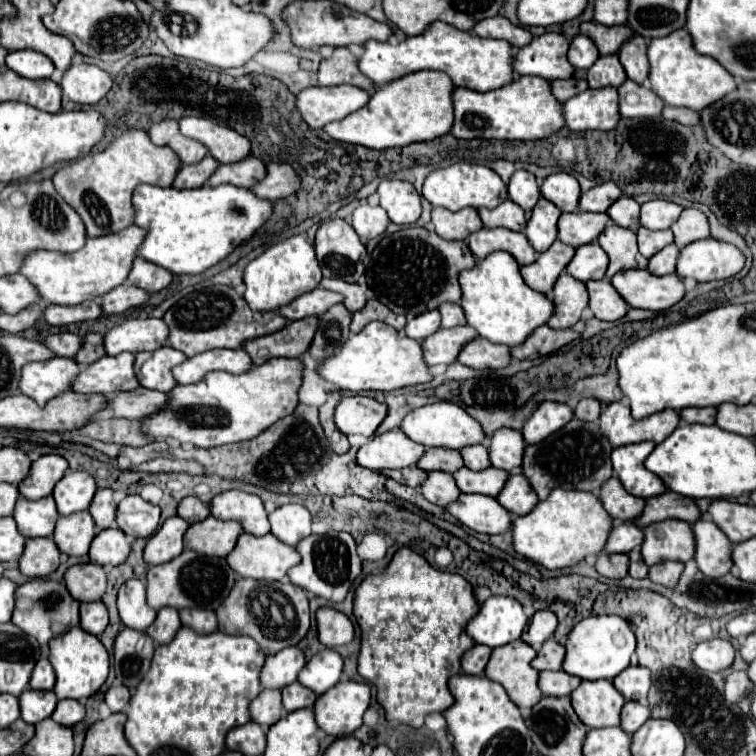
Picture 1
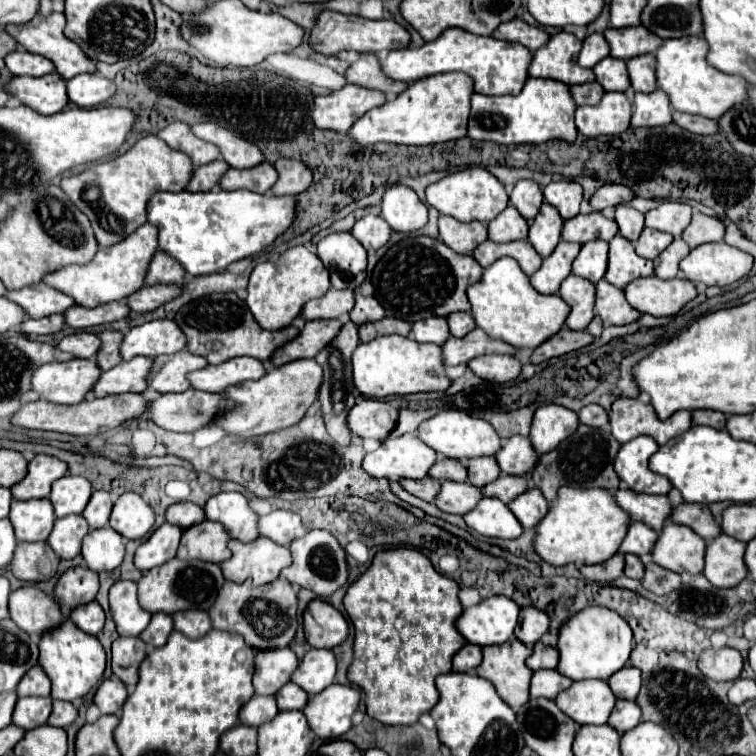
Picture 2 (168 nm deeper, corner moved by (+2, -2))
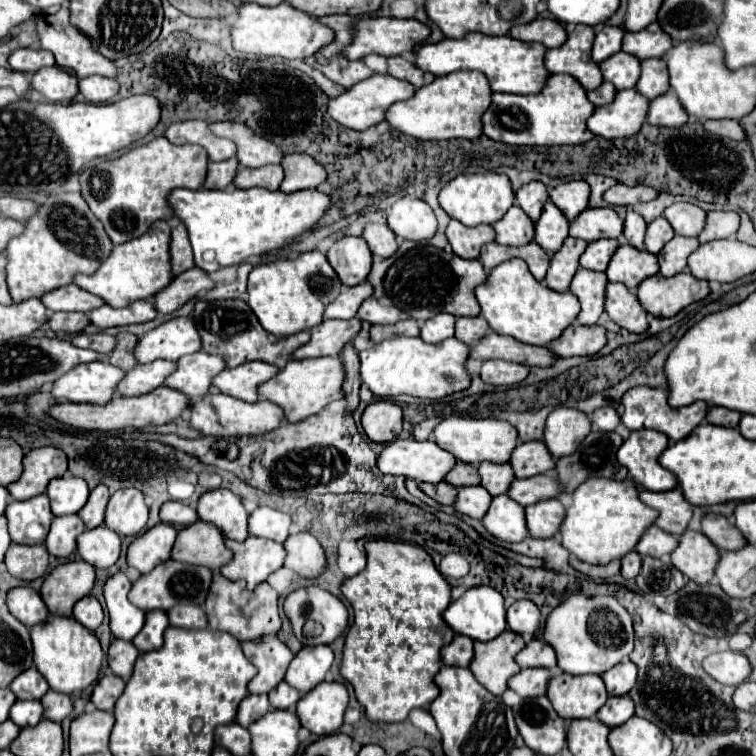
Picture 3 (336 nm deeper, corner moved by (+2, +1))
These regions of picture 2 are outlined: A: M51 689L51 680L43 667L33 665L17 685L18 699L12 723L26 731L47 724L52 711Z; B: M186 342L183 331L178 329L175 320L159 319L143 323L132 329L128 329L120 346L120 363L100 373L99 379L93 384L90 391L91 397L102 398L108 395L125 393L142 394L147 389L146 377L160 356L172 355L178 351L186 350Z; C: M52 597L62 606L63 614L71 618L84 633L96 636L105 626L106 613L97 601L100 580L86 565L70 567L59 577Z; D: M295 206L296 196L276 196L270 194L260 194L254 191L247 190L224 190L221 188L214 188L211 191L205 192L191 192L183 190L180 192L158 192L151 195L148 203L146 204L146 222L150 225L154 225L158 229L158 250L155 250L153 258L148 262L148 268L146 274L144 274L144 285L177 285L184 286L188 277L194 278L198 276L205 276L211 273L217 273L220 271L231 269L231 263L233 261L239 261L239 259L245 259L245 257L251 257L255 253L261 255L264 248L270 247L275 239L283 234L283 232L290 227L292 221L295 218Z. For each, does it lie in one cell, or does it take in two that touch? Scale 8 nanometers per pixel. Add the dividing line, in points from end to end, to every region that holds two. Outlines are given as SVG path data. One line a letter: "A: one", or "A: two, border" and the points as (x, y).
A: two, border (49, 696), (28, 695), (18, 697)
B: two, border (122, 360), (138, 355), (151, 356), (155, 360)
C: two, border (94, 600), (79, 604), (69, 616)
D: two, border (157, 250), (176, 260), (182, 266), (187, 277)

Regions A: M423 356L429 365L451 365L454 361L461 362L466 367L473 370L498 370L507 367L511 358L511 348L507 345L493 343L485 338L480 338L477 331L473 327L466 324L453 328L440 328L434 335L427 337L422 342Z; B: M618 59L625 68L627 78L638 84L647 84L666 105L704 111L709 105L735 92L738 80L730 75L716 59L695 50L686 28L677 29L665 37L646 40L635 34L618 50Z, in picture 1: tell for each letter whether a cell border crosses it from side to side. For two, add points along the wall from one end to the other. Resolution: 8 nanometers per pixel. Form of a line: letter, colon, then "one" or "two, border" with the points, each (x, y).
A: two, border (479, 338), (471, 339), (458, 353), (458, 359)
B: two, border (649, 41), (645, 51), (649, 64), (647, 83)

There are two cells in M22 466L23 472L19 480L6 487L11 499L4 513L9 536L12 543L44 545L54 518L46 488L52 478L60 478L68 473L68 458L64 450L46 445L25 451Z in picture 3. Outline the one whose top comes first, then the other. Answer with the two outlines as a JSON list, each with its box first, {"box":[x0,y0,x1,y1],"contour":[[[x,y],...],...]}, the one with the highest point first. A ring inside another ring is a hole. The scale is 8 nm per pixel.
[{"box":[6,445,68,500],"contour":[[[46,445],[25,451],[22,466],[19,480],[6,487],[11,500],[29,500],[46,493],[52,478],[68,473],[68,458],[64,450]]]},{"box":[4,493,54,545],"contour":[[[46,493],[29,498],[29,500],[9,501],[4,515],[7,517],[8,532],[12,543],[26,545],[44,545],[54,518],[50,510],[49,497],[46,496]]]}]

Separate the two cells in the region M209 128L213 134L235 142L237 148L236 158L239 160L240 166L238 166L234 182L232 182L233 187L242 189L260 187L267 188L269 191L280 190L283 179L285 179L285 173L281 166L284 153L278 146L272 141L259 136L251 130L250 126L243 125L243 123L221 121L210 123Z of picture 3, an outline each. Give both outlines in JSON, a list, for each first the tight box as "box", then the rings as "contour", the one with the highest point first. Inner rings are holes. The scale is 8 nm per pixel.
[{"box":[209,121,283,168],"contour":[[[221,121],[210,123],[209,128],[213,134],[235,142],[236,158],[240,165],[260,168],[260,166],[267,166],[267,164],[281,165],[283,161],[283,151],[272,141],[251,130],[250,126],[243,125],[243,123]]]},{"box":[233,164,285,191],"contour":[[[267,164],[260,168],[238,166],[233,187],[249,189],[254,187],[267,188],[269,191],[280,190],[285,179],[284,168],[280,164]]]}]

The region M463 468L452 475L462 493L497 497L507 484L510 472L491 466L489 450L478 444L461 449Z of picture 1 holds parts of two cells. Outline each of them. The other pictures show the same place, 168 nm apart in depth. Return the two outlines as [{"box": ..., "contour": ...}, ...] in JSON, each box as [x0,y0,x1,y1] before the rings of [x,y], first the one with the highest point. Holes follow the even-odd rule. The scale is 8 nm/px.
[{"box":[461,444,491,471],"contour":[[[478,444],[461,449],[461,456],[464,466],[472,471],[484,471],[491,466],[489,450],[487,447]]]},{"box":[452,466,510,498],"contour":[[[463,466],[452,475],[462,493],[489,495],[496,498],[507,484],[510,472],[493,466],[484,471],[472,471]]]}]

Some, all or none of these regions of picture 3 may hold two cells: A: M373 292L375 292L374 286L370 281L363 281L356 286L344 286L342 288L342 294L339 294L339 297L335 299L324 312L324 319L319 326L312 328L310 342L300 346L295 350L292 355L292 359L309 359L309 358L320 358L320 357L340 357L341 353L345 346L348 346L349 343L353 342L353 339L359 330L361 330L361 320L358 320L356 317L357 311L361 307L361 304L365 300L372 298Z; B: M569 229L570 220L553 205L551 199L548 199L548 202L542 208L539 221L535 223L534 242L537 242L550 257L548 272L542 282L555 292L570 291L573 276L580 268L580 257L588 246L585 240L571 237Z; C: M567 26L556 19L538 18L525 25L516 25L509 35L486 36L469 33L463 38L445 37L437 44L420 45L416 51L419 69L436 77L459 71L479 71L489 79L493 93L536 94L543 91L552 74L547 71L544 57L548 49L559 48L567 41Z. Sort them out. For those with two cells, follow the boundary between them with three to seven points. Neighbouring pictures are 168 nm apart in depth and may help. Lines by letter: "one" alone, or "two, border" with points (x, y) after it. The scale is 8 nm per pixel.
A: two, border (356, 317), (340, 319), (324, 319)
B: two, border (570, 235), (561, 246), (551, 257)
C: two, border (507, 35), (523, 41), (540, 42), (548, 48)

